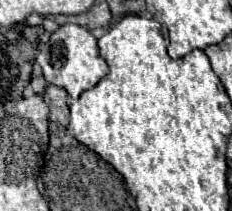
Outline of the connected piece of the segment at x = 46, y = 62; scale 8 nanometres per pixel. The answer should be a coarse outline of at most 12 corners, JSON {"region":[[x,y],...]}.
{"region":[[63,24],[41,46],[45,80],[73,100],[109,72],[97,38]]}

